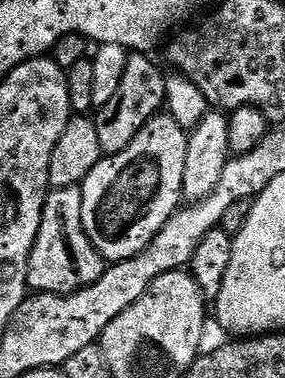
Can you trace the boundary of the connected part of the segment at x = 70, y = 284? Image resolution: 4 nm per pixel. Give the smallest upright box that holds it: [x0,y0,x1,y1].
[29,187,106,295]

